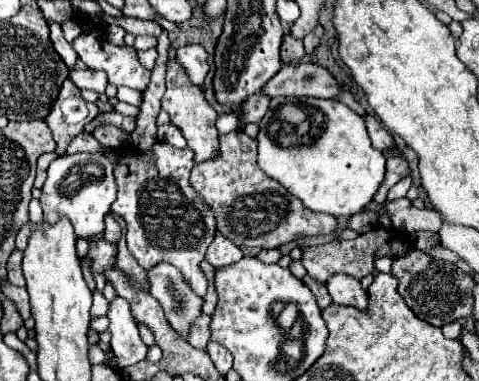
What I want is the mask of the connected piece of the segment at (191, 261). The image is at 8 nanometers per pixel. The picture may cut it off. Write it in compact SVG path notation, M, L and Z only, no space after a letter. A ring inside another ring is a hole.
M79 133L67 147L67 155L73 153L105 153L111 151L115 155L115 177L117 177L117 199L113 201L111 209L115 213L121 213L121 217L127 223L127 249L129 253L137 259L139 265L143 265L143 269L153 269L157 263L171 263L175 265L187 285L193 289L195 295L203 297L207 291L207 281L205 275L199 269L199 263L205 259L205 251L215 235L215 217L213 211L209 209L209 205L199 197L199 193L189 187L189 171L193 167L193 151L189 147L185 149L177 149L165 141L157 141L147 153L141 153L139 149L135 149L133 145L125 145L119 149L111 149L105 145L99 145L99 141L91 135L91 133Z

